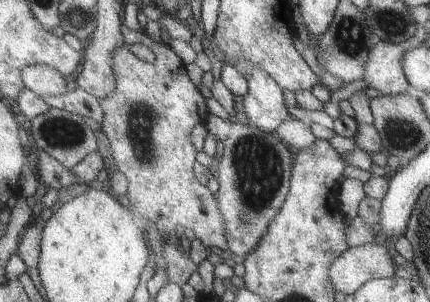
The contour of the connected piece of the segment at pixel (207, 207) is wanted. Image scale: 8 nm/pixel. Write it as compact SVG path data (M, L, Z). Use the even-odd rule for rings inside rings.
M122 26L122 34L124 44L114 48L112 54L116 92L100 100L100 106L104 110L102 132L110 142L112 158L130 182L126 194L130 210L138 220L156 224L158 234L166 236L162 244L170 240L172 232L192 230L204 248L228 250L224 212L220 210L212 190L202 186L194 176L198 150L192 142L192 130L196 124L208 124L208 102L200 88L190 80L182 58L168 44L156 42L148 34L134 32L128 26ZM134 44L150 48L156 54L156 60L140 60L130 50Z

